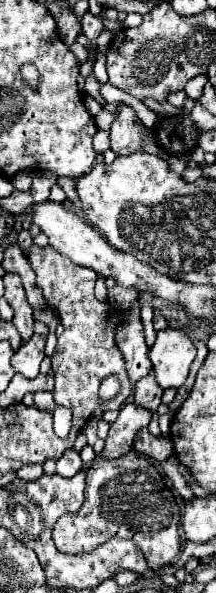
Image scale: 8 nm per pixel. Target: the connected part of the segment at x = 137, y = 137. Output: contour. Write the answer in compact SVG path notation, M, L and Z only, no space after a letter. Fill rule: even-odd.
M107 103L102 107L109 112L117 112L117 118L111 124L111 136L109 136L109 148L117 156L127 156L133 152L149 152L157 154L163 160L169 161L173 155L167 154L156 142L153 142L147 134L147 128L143 122L139 122L133 108L125 104Z

